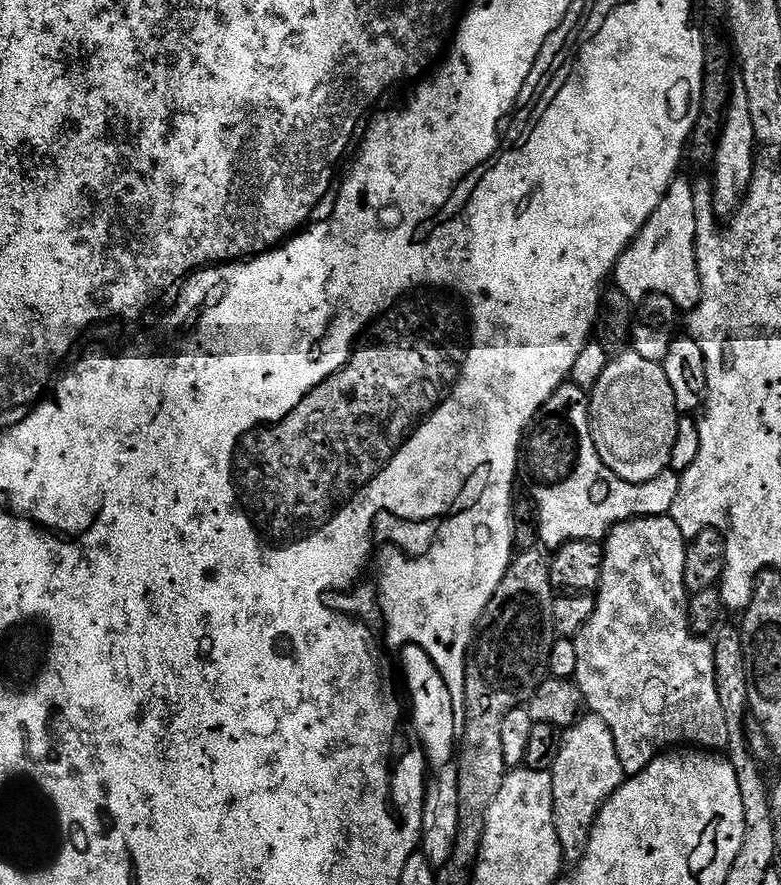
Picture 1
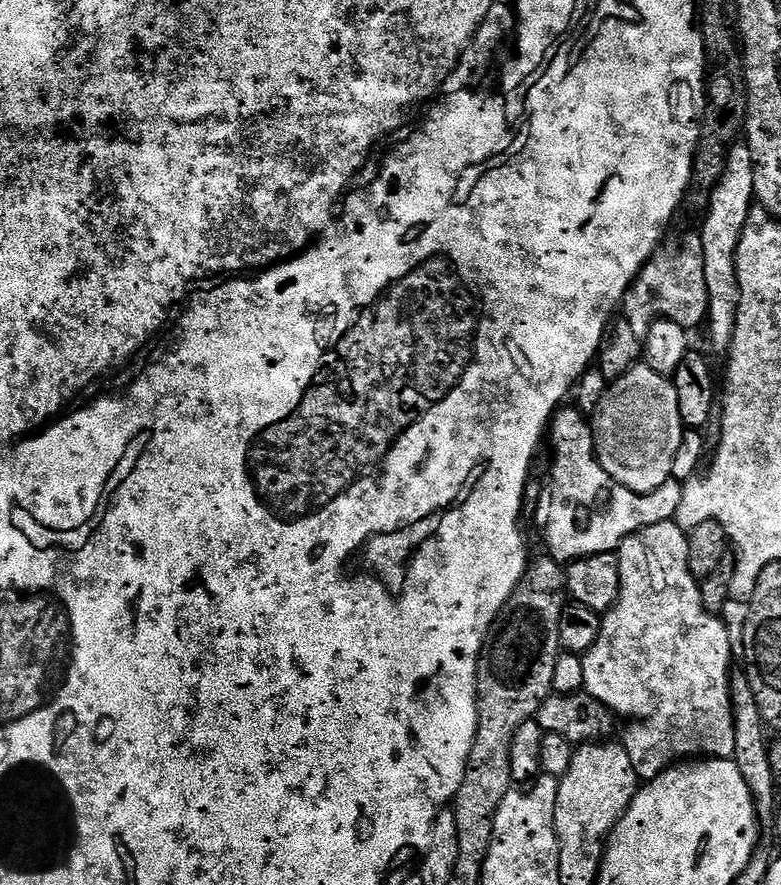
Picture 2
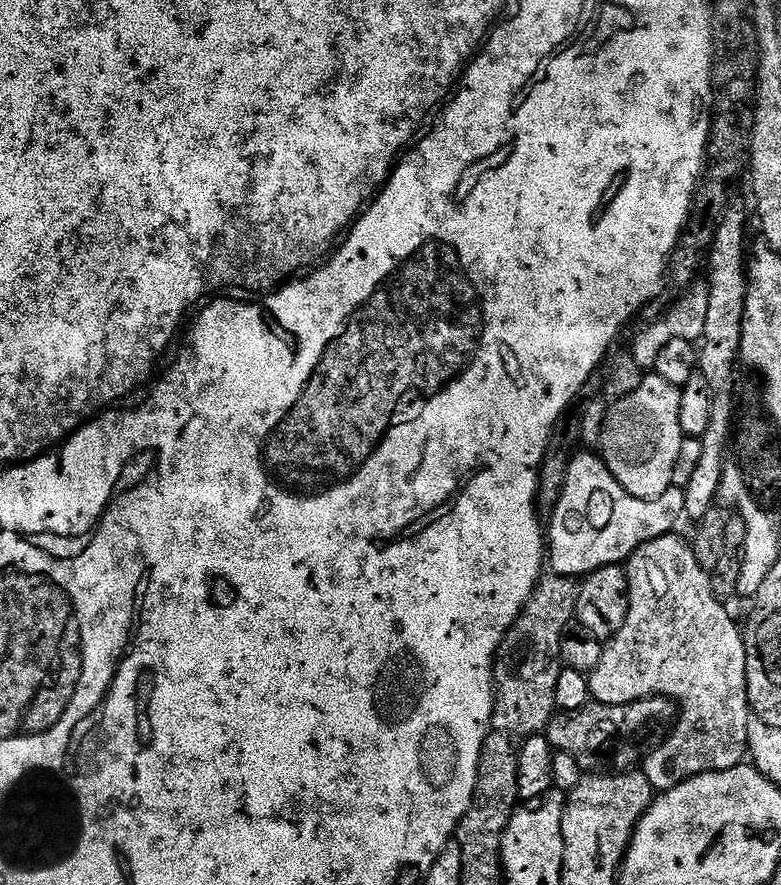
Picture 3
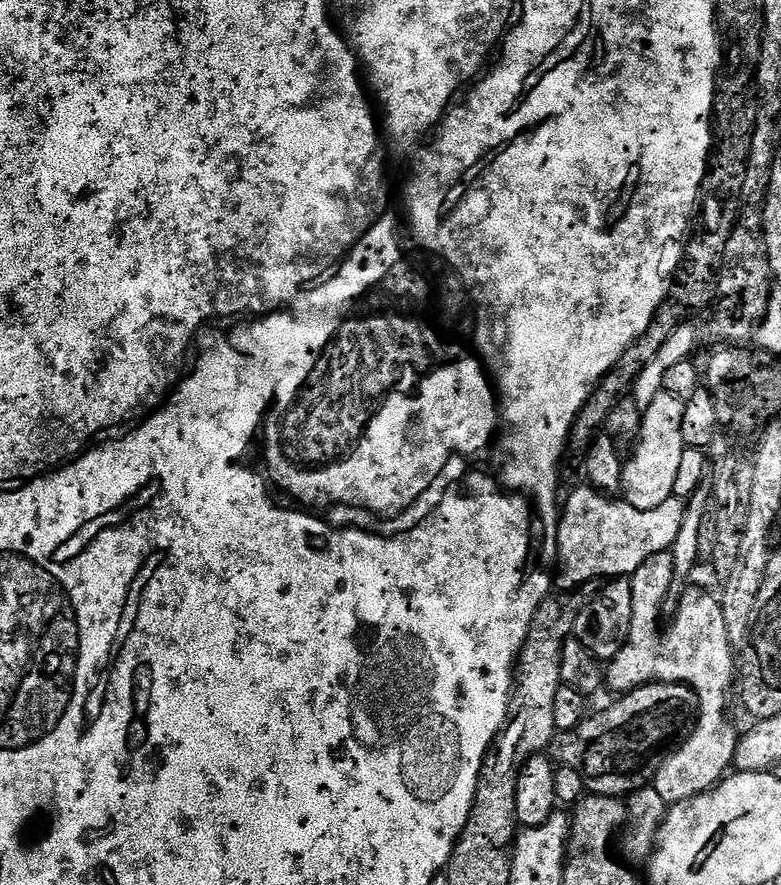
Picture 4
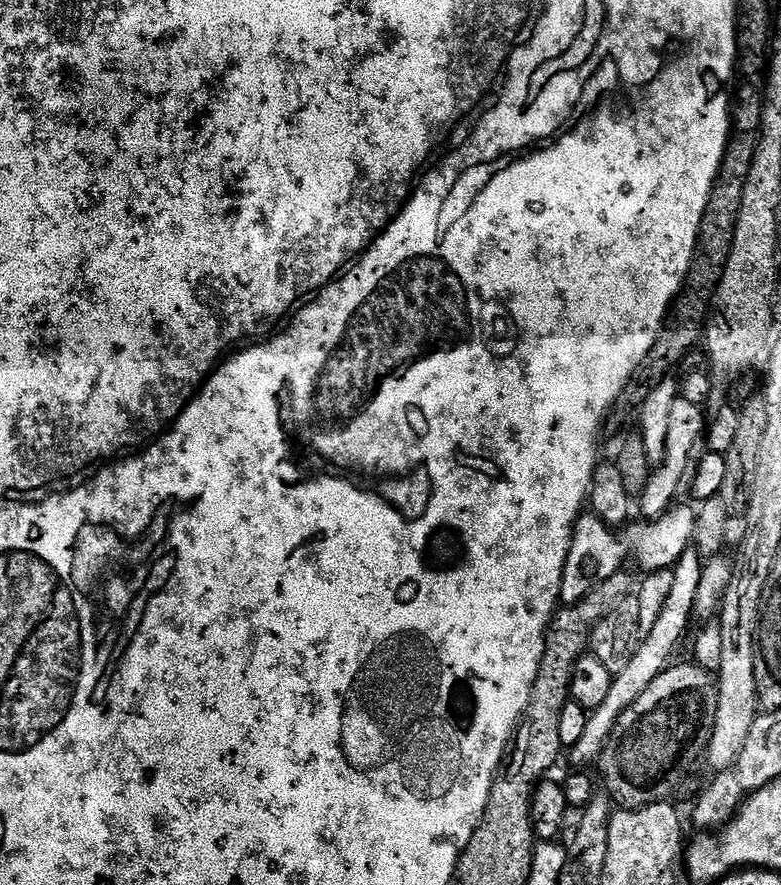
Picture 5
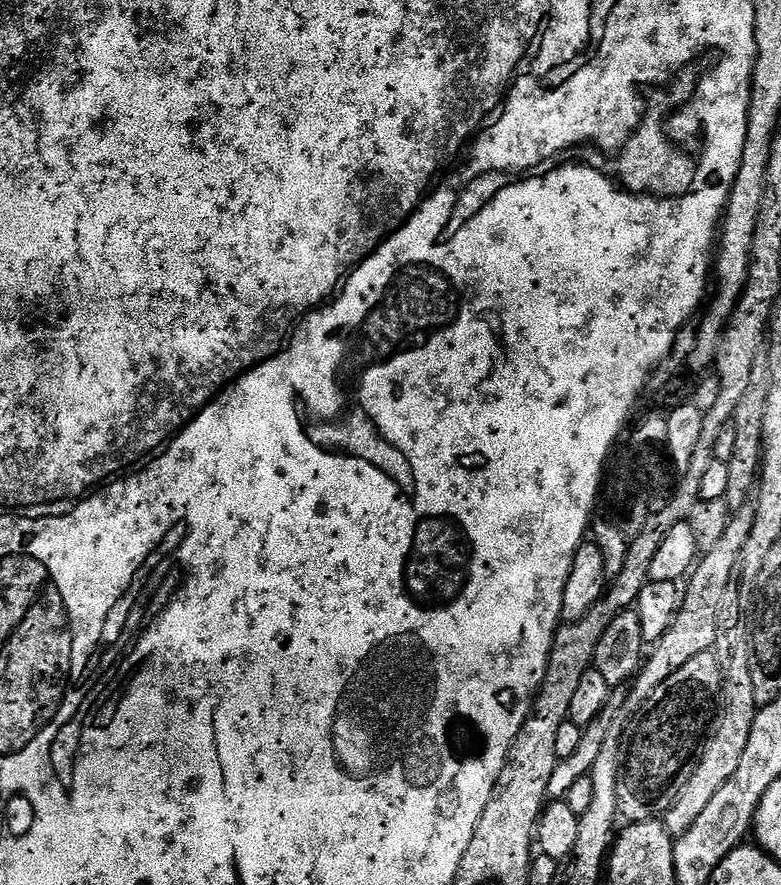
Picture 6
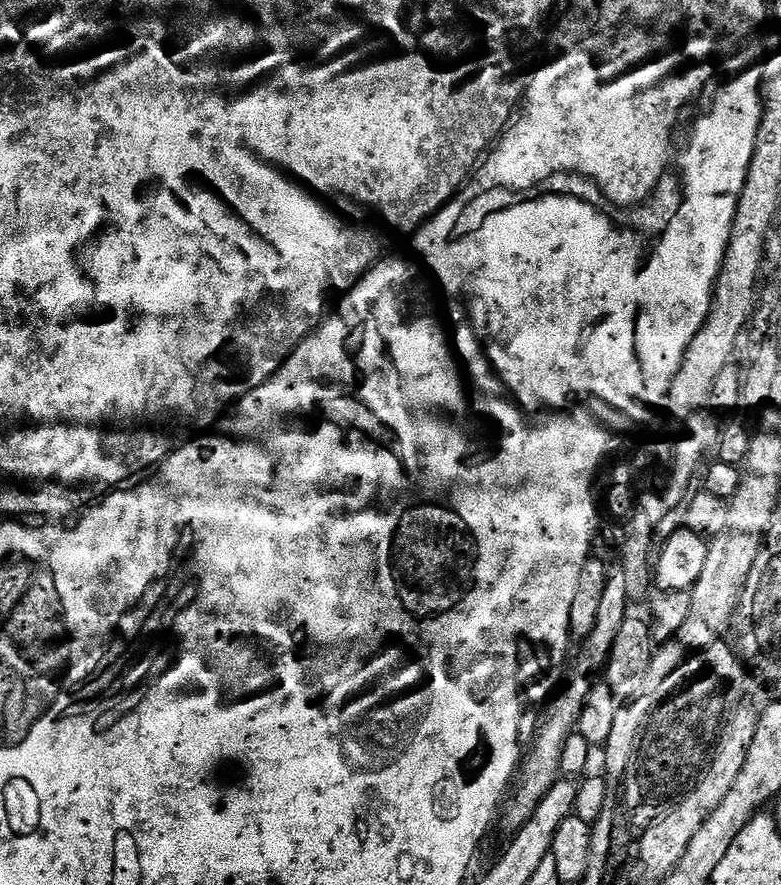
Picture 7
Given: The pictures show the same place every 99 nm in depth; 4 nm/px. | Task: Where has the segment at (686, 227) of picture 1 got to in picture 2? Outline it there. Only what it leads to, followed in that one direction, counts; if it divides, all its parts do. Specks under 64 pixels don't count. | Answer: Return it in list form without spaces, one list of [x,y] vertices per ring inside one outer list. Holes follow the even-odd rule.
[[[695,231],[688,232],[681,244],[670,240],[661,243],[624,296],[623,319],[630,322],[634,334],[640,337],[645,336],[655,320],[678,322],[678,326],[695,330],[708,318],[706,270],[702,262],[702,242],[699,235]]]

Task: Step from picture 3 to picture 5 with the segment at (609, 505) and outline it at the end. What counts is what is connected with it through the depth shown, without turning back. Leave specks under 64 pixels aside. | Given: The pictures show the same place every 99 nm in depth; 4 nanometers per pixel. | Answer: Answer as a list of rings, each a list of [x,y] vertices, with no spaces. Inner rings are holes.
[[[673,506],[663,516],[657,516],[651,522],[632,522],[619,532],[607,528],[596,516],[581,515],[572,528],[572,541],[560,587],[560,604],[576,604],[582,598],[586,598],[586,594],[590,594],[590,590],[606,582],[606,578],[621,572],[627,565],[624,563],[627,562],[628,556],[636,559],[637,566],[644,574],[657,572],[663,568],[675,568],[678,558],[682,558],[686,549],[693,547],[695,517],[695,507]]]

